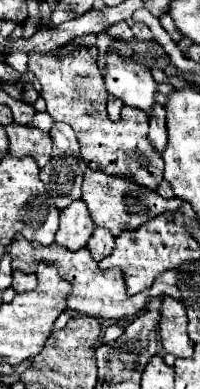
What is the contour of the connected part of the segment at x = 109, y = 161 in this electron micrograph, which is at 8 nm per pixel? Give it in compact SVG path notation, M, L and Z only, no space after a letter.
M78 47L72 55L64 57L62 61L54 59L52 53L34 53L30 55L28 69L36 75L36 79L42 83L42 97L48 105L48 113L54 121L68 123L78 137L80 143L80 155L88 163L90 169L100 169L110 175L122 175L122 177L134 177L136 183L142 183L144 187L156 189L162 181L162 169L164 161L154 147L148 143L148 119L142 115L142 111L134 111L132 107L122 109L120 121L110 121L106 113L106 87L104 77L98 71L96 61L90 57L86 47Z

